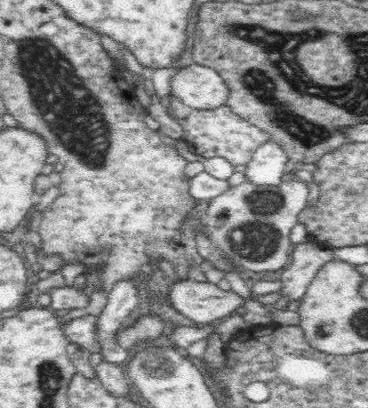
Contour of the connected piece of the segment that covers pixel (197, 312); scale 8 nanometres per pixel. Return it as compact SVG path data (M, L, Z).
M192 279L174 283L169 301L182 315L202 324L234 315L236 309L244 305L244 299L238 293Z

